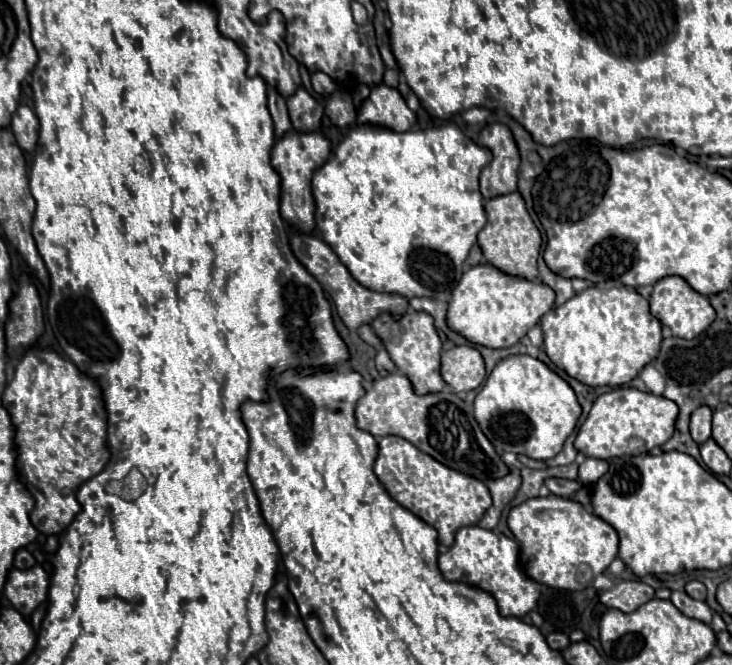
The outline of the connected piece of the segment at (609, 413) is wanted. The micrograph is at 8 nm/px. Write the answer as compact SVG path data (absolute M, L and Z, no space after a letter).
M618 387L600 395L574 441L576 449L586 457L612 459L622 455L648 453L654 447L664 445L676 427L678 405L666 397L638 391L636 387Z

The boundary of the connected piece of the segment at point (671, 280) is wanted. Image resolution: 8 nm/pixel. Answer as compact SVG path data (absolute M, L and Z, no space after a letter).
M664 277L654 285L654 291L650 295L650 311L656 319L660 319L662 325L668 325L672 333L682 339L692 339L700 335L716 319L716 313L708 299L696 293L682 277Z

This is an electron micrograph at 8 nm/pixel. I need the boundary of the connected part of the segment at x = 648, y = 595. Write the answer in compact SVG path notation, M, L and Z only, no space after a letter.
M620 581L600 593L600 601L606 607L614 607L624 613L636 611L650 599L654 599L654 589L642 581Z

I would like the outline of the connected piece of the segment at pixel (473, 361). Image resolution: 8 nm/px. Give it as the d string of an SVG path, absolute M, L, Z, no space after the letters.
M456 345L442 353L442 377L454 391L472 391L486 379L484 359L472 345Z

